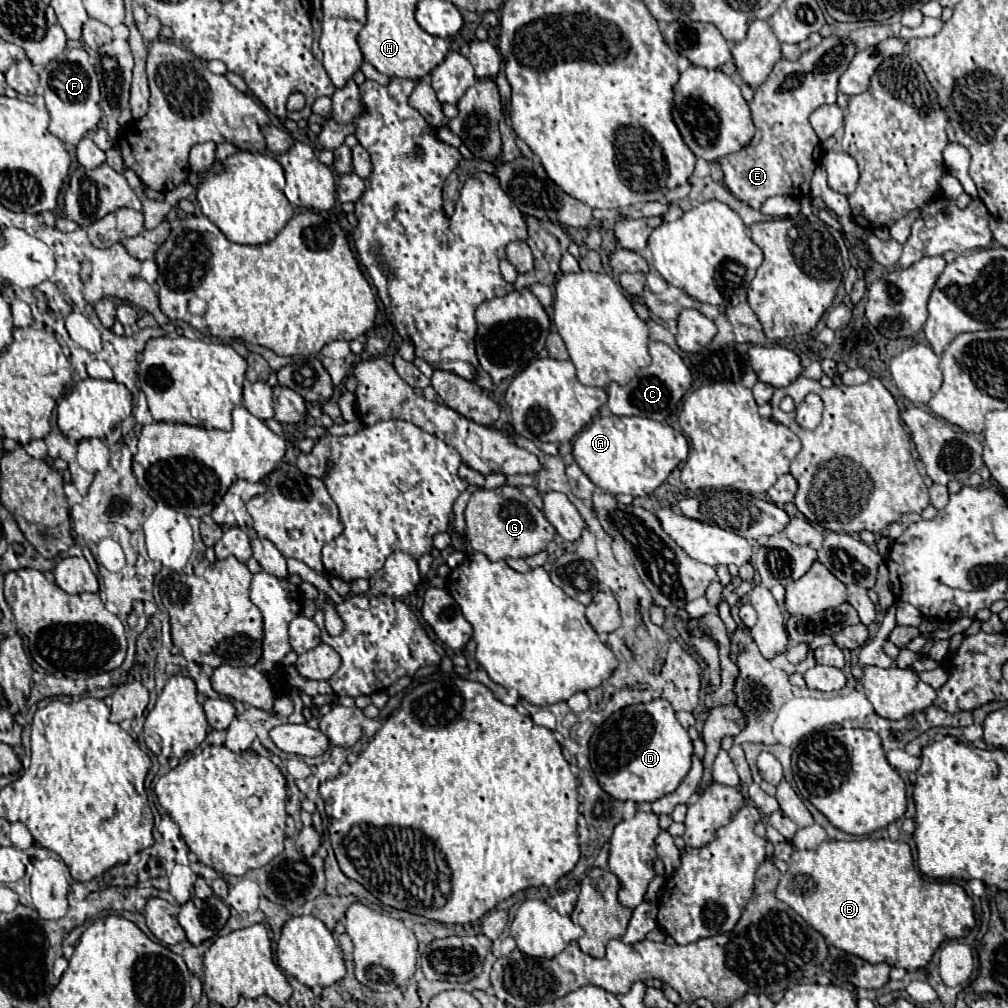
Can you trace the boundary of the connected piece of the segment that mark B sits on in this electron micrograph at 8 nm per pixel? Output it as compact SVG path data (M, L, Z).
M862 838L852 842L826 840L816 850L794 850L788 872L782 874L776 888L776 898L798 912L830 946L860 956L870 964L890 962L908 970L924 968L944 940L962 938L974 926L972 900L962 886L922 878L914 868L910 846L884 838Z

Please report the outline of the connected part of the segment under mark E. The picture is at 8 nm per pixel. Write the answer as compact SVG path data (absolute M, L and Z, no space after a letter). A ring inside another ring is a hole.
M828 36L820 42L820 46L814 46L812 50L802 54L796 62L790 62L786 58L776 62L768 80L756 88L754 100L750 102L750 112L752 112L752 120L756 126L756 136L750 140L750 144L746 148L742 148L736 154L728 154L720 160L720 166L724 164L724 168L722 168L724 186L728 186L728 190L738 200L750 204L752 208L760 208L768 196L784 194L784 196L800 198L800 196L810 194L810 178L820 164L822 146L820 146L816 132L812 130L812 126L808 122L808 116L812 114L812 110L820 108L822 104L834 104L836 102L838 78L848 68L854 54L856 54L856 46L852 44L852 40L848 36L844 36L844 38Z

